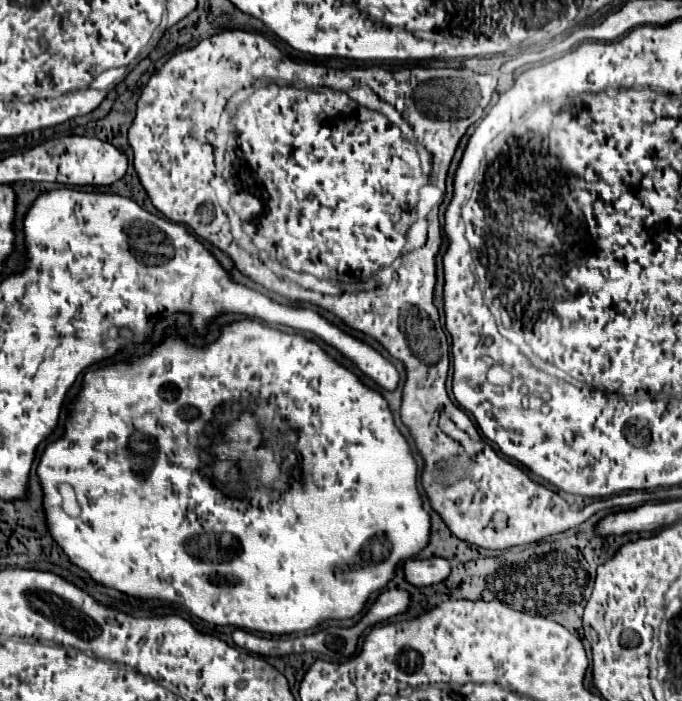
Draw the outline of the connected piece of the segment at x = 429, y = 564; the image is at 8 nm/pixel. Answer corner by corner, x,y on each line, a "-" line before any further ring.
444,558
428,560
406,560
402,566
404,580
412,586
432,586
442,582
450,574
450,564

